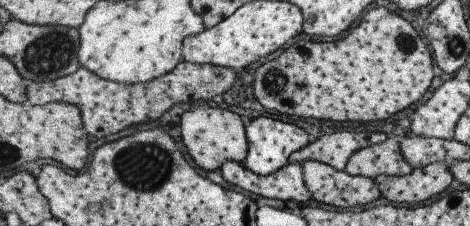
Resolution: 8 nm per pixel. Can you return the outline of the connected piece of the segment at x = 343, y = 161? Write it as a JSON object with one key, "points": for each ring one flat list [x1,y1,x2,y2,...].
{"points":[[341,130,327,136,320,136,318,139,312,139,307,146,292,154,291,162,319,161,338,171,343,171,354,152,375,143,382,143,389,137,388,131,380,133]]}

